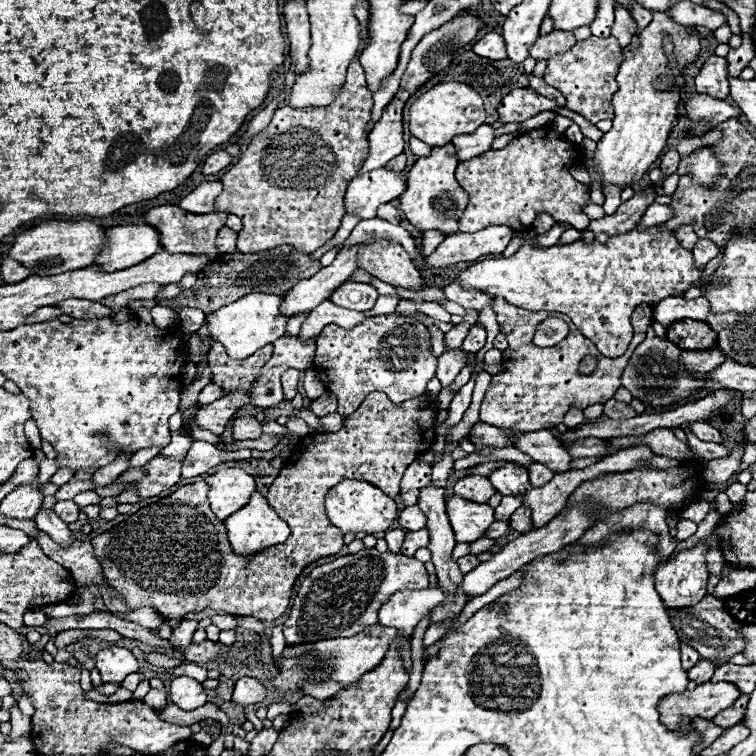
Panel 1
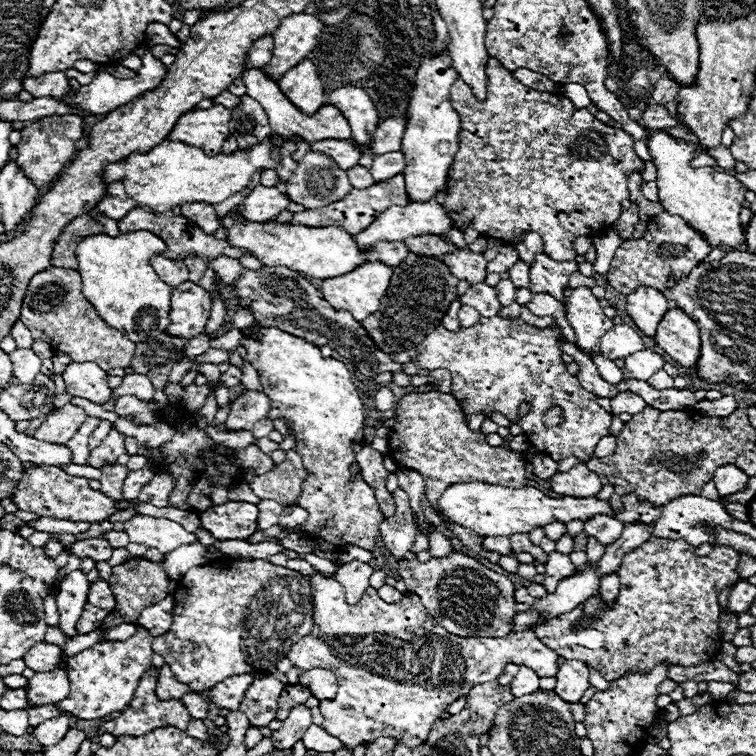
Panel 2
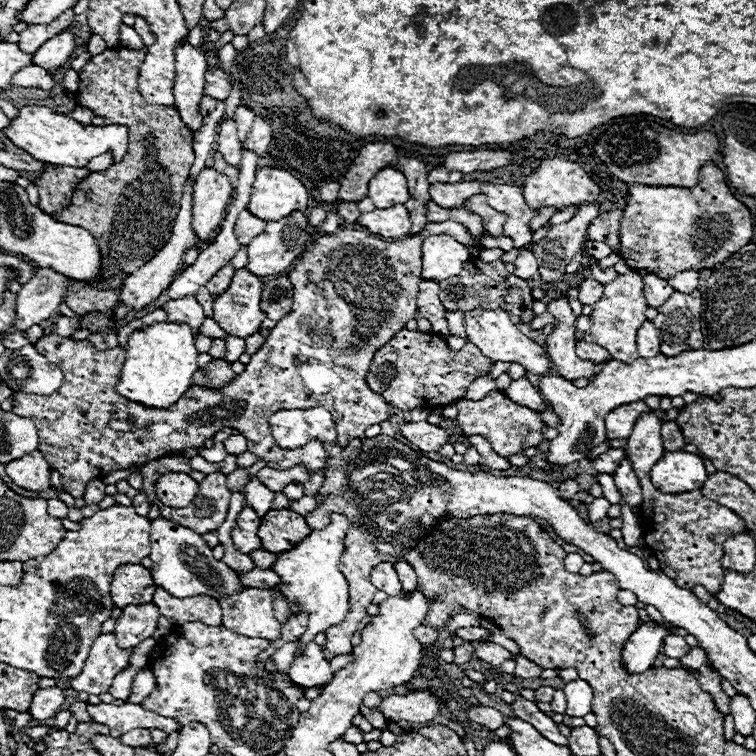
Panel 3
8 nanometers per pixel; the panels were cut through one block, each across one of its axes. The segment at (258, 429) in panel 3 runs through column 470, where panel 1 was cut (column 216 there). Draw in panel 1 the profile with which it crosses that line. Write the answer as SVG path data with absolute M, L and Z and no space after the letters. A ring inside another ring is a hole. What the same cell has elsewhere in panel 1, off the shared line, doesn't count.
M222 228L218 232L216 246L218 246L218 254L234 254L236 252L236 232Z

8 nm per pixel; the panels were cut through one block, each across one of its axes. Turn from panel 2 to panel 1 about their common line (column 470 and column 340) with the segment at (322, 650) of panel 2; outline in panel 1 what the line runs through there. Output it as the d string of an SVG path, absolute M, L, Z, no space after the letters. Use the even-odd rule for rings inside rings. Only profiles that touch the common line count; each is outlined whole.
M372 624L350 638L332 638L332 640L320 640L314 644L298 644L290 646L282 652L282 660L278 664L278 678L272 678L272 686L276 692L288 692L288 690L302 690L304 694L326 700L334 696L338 690L356 684L360 676L374 670L388 650L390 640L394 640L398 634L396 628L380 628L380 624Z

